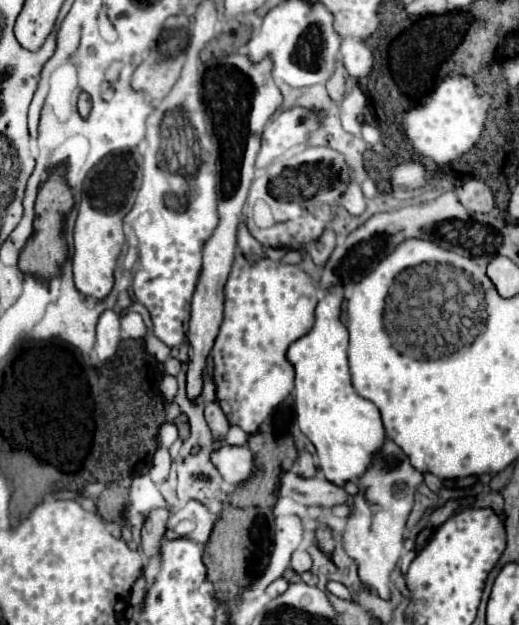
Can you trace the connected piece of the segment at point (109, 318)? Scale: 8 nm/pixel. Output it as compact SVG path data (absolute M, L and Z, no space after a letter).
M104 310L96 324L96 356L100 362L114 356L114 350L120 342L120 316L114 310Z

